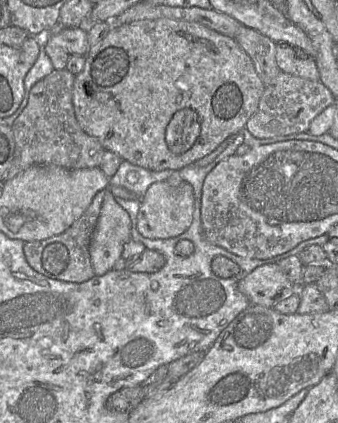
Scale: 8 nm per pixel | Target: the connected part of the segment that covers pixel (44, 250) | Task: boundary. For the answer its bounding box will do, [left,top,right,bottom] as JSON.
[24,190,106,283]

